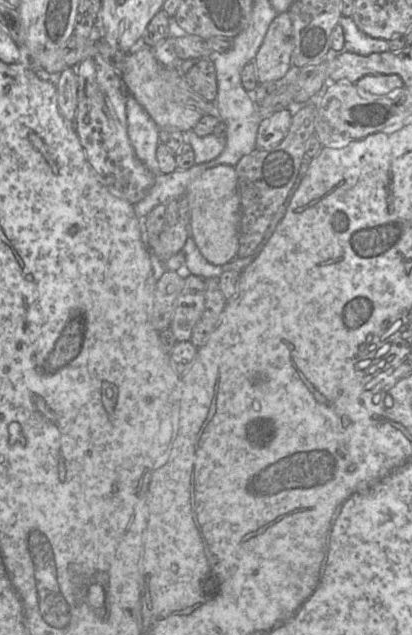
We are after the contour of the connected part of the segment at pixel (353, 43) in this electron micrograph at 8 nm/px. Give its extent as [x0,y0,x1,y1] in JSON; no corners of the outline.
[338,16,389,56]

